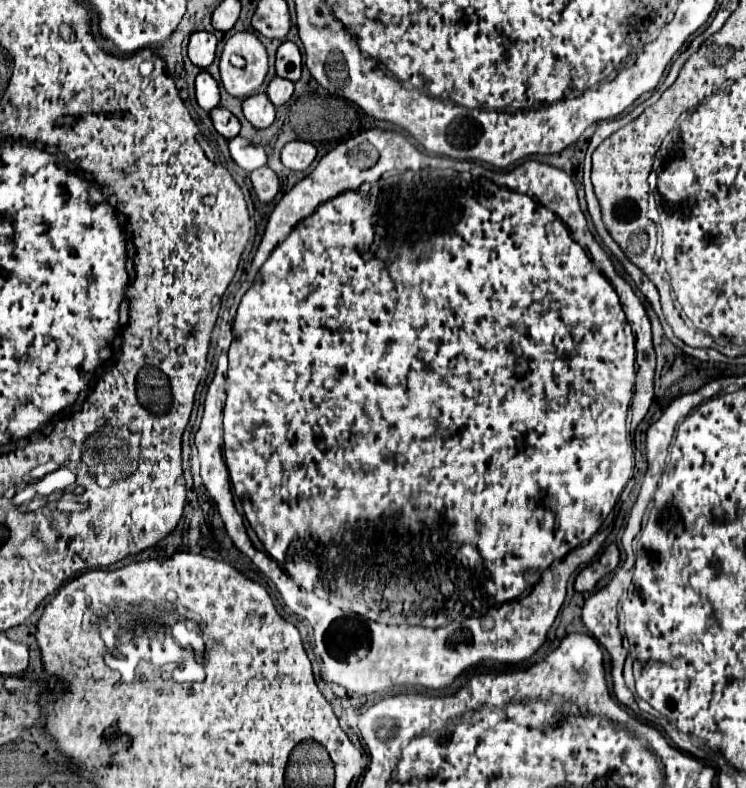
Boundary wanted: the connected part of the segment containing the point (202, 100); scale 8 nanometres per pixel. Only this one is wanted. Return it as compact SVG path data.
M201 71L195 79L195 89L197 89L197 103L203 111L213 111L215 107L219 107L219 85L217 81L207 73L207 71Z

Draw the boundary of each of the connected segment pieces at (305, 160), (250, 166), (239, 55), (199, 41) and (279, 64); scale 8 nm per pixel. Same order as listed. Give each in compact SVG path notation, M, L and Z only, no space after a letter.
M291 141L281 151L281 161L293 171L305 171L317 155L317 149L307 141Z
M243 137L231 139L229 141L229 151L231 151L233 161L241 169L245 169L247 173L251 173L253 169L259 169L259 167L265 167L267 165L267 155L265 155L263 147L253 145L247 139L243 139Z
M251 31L231 35L223 47L219 69L221 83L229 95L255 95L255 91L259 91L269 71L265 45Z
M197 31L189 39L189 59L199 69L207 69L213 63L215 49L217 49L217 39L213 33Z
M285 41L279 49L277 49L277 61L275 61L275 69L277 75L289 81L299 81L301 77L301 53L299 47L291 41Z

